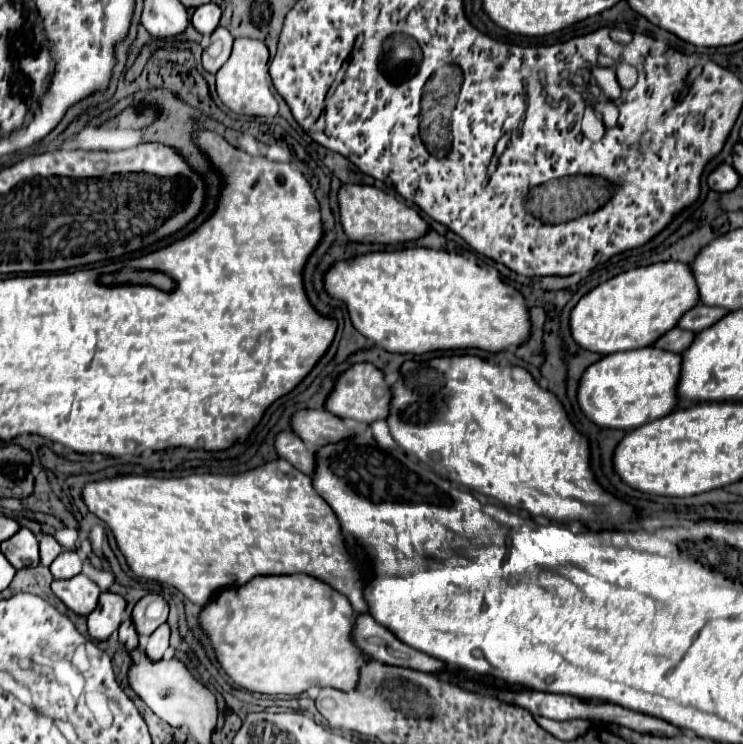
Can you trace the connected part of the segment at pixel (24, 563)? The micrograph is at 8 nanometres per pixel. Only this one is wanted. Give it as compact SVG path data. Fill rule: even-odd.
M21 528L13 538L1 542L1 550L17 570L39 566L39 542L29 528Z

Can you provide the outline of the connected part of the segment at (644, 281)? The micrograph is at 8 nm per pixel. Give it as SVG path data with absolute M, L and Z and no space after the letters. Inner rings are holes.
M659 262L659 264L623 272L599 284L595 290L583 296L571 312L571 334L581 348L599 352L599 354L613 354L613 352L623 352L623 350L645 348L645 346L651 346L655 340L659 340L669 330L673 330L677 326L677 318L681 318L685 310L691 310L697 304L699 304L697 302L697 282L693 282L693 270L689 270L689 264Z

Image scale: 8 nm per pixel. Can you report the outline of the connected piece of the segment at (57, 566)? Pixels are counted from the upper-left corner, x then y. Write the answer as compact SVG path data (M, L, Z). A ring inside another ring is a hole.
M65 550L59 558L55 558L55 562L51 566L51 574L57 580L73 578L81 572L81 566L83 566L83 560L79 558L79 554L75 550Z

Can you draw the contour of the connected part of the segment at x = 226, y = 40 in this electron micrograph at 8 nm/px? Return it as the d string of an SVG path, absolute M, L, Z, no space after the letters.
M217 28L211 34L211 44L209 48L203 50L203 68L211 74L215 74L231 56L231 48L233 48L233 36L229 34L229 30L225 28Z

